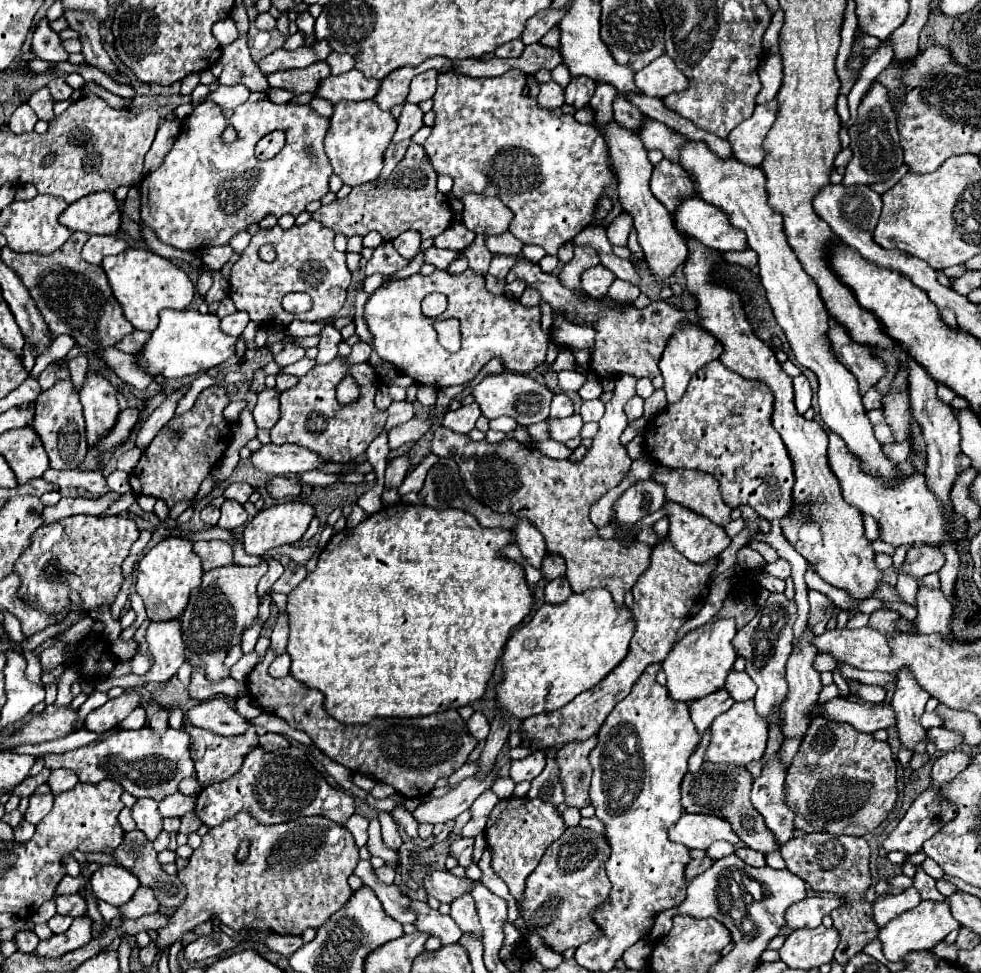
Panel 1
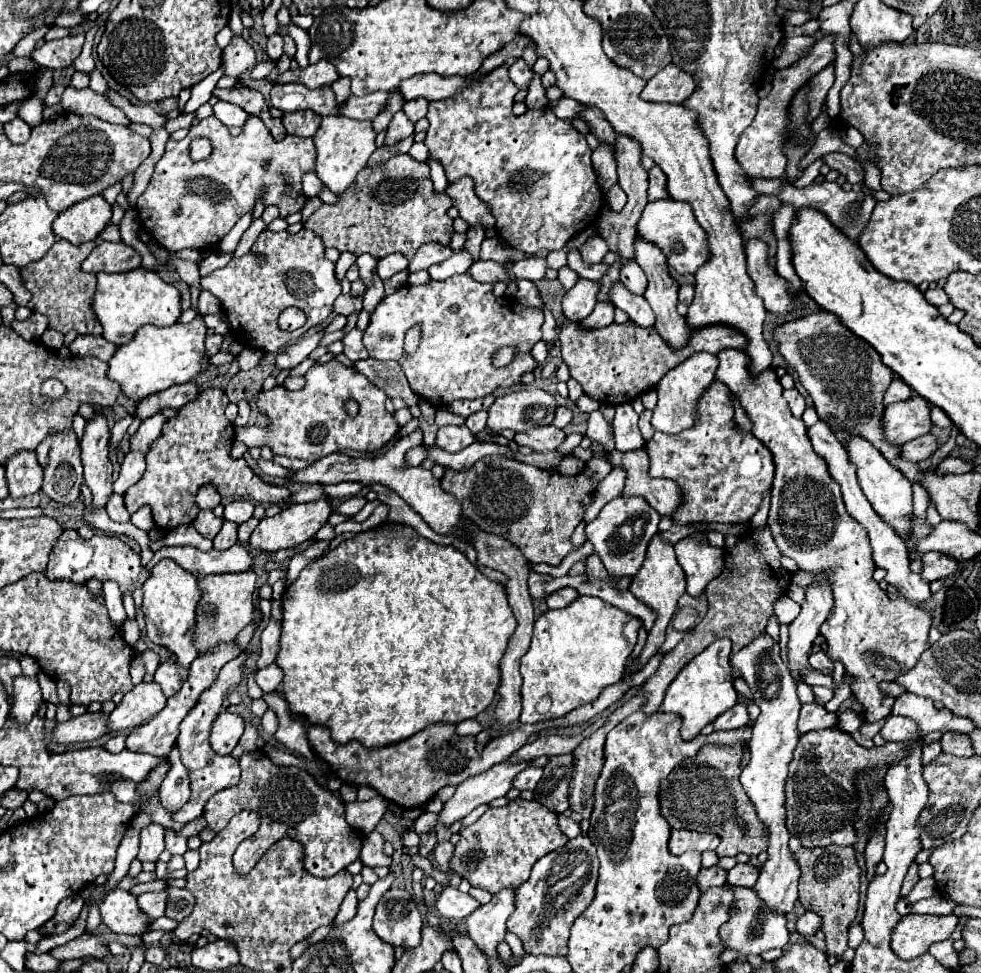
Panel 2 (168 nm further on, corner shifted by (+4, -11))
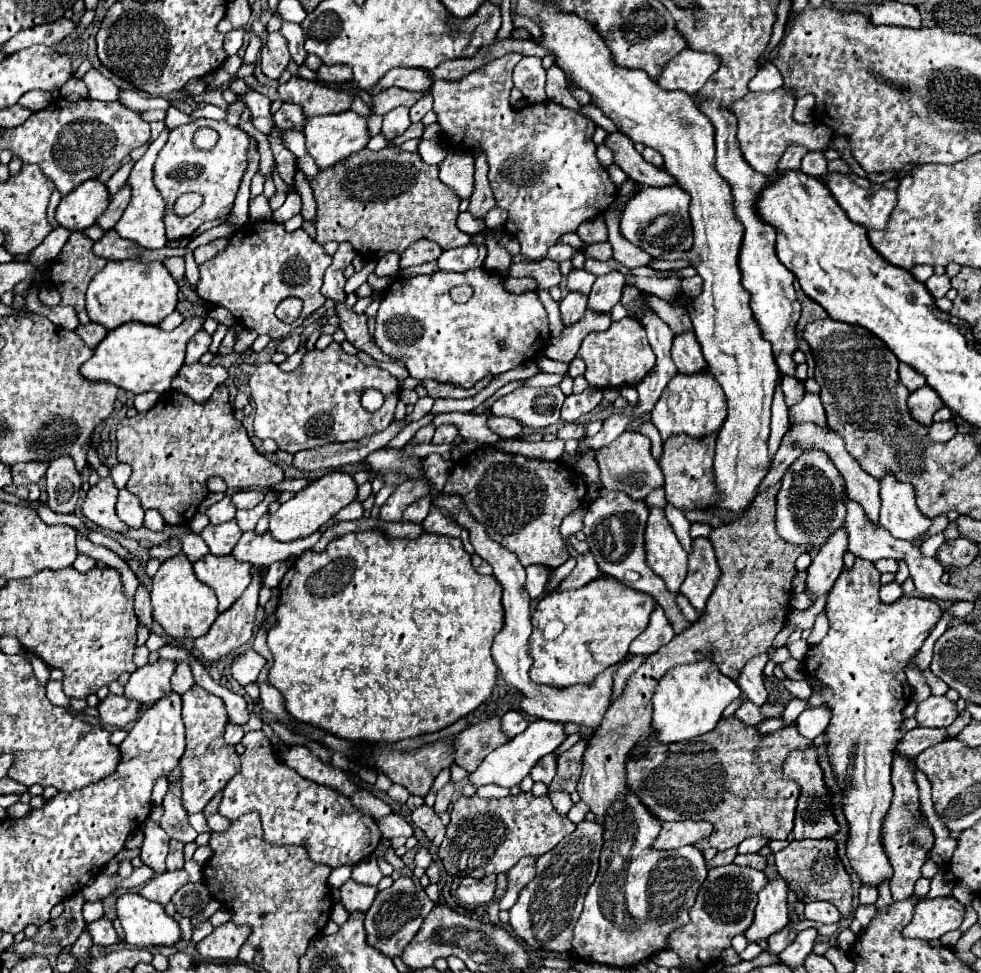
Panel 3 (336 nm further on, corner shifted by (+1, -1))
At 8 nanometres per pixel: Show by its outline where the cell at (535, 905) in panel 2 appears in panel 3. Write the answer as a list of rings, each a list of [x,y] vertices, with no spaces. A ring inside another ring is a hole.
[[[578,822],[574,834],[566,836],[556,848],[542,854],[536,864],[536,878],[520,890],[518,902],[510,908],[510,926],[534,950],[570,952],[572,930],[582,912],[588,886],[598,874],[598,858],[602,850],[604,826],[600,822]]]

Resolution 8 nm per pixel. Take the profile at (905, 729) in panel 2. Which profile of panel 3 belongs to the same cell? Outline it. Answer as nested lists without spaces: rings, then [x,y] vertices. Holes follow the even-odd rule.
[[[928,696],[924,702],[918,704],[918,724],[928,728],[948,728],[958,716],[956,704],[950,702],[946,696]]]

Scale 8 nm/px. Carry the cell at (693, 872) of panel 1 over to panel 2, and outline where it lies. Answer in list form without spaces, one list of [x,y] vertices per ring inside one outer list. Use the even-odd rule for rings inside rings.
[[[711,866],[711,868],[701,868],[699,870],[699,876],[697,876],[697,884],[699,884],[699,890],[705,892],[713,886],[723,886],[727,882],[727,872],[723,868],[717,868],[717,866]]]

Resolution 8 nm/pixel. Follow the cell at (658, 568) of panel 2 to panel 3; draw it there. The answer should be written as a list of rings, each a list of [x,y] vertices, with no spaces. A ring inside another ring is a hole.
[[[648,506],[650,516],[646,524],[646,556],[648,566],[666,582],[668,590],[678,592],[688,574],[688,554],[680,546],[662,508]]]

